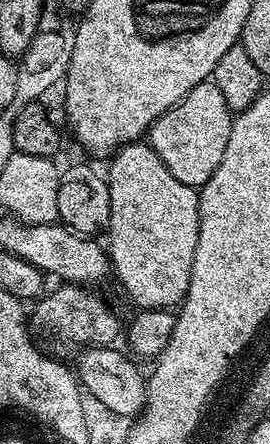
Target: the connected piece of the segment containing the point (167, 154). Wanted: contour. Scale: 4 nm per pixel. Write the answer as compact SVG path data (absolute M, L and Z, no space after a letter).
M212 80L200 82L179 104L175 104L163 116L159 116L149 129L147 141L153 150L167 164L167 172L175 176L183 184L200 188L211 180L215 168L219 168L219 160L223 160L223 152L227 148L227 140L231 140L231 124L235 117L227 100L219 88L215 88Z

